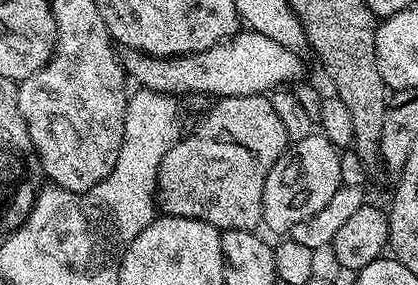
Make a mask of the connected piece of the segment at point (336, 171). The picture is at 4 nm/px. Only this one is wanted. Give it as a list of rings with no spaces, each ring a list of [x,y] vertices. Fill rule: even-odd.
[[[316,131],[312,132],[306,139],[291,142],[284,154],[278,159],[278,163],[274,163],[274,167],[270,167],[270,175],[266,175],[266,187],[264,188],[266,225],[272,229],[277,229],[280,235],[284,235],[298,223],[310,219],[310,215],[322,211],[322,207],[326,207],[326,203],[330,203],[334,191],[338,191],[341,186],[340,155],[341,150],[334,148],[323,135]]]

